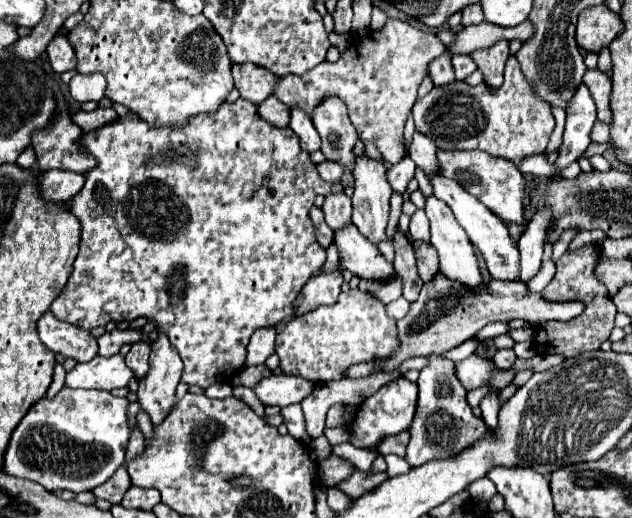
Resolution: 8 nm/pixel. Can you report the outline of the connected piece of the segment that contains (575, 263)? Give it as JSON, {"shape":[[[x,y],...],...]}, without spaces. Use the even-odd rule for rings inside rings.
{"shape":[[[586,244],[578,250],[566,252],[558,264],[556,264],[556,274],[550,280],[550,284],[542,290],[542,298],[544,300],[552,300],[552,302],[582,302],[584,304],[584,312],[568,322],[542,322],[536,328],[536,336],[534,336],[534,344],[536,350],[542,354],[554,352],[560,354],[564,358],[574,358],[586,350],[598,350],[602,342],[606,342],[610,338],[610,332],[614,328],[614,316],[616,316],[616,306],[608,296],[606,286],[596,278],[596,264],[600,260],[600,248],[594,244]]]}

